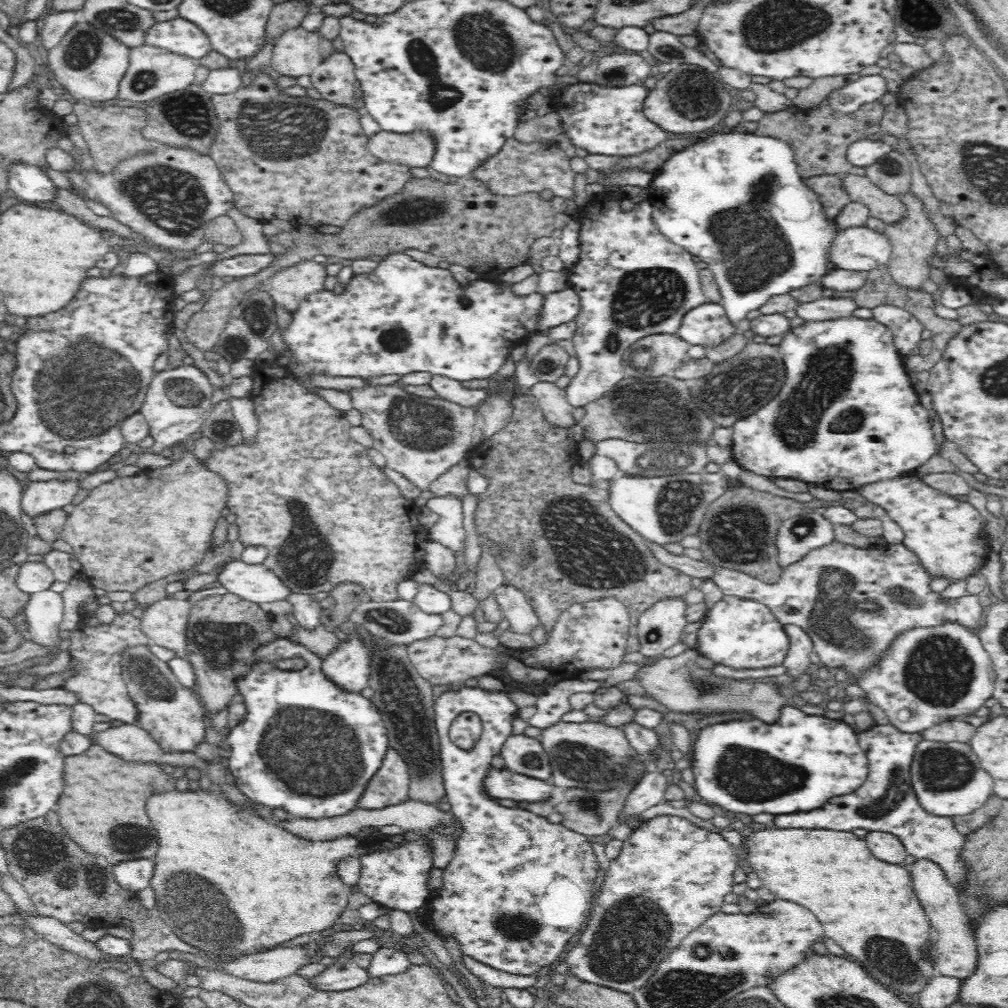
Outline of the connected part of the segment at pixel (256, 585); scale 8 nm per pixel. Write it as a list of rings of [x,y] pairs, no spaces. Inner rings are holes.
[[[232,561],[221,569],[218,577],[224,588],[251,603],[288,601],[293,593],[273,569],[263,564]]]

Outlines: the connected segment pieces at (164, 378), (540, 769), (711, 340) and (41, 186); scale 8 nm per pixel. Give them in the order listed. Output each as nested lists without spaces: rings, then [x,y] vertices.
[[[184,364],[178,368],[154,372],[146,387],[139,414],[146,420],[149,434],[154,439],[158,450],[178,445],[189,435],[194,434],[214,408],[212,405],[214,389],[204,372],[194,365]]]
[[[509,733],[499,753],[508,771],[544,781],[551,776],[548,756],[536,737]]]
[[[706,301],[689,309],[681,317],[674,334],[689,346],[716,346],[728,334],[736,331],[722,305]]]
[[[17,162],[11,166],[7,180],[12,196],[22,198],[22,202],[42,204],[42,202],[56,202],[58,198],[58,187],[35,165]]]

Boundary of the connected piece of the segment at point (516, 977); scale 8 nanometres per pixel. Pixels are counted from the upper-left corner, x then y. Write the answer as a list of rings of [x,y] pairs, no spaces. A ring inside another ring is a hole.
[[[467,954],[462,956],[462,962],[464,962],[464,965],[470,970],[472,975],[478,977],[480,982],[489,983],[496,989],[500,987],[526,989],[538,980],[538,978],[534,978],[535,974],[520,976],[520,974],[508,974],[508,972],[496,970],[496,968],[492,968]]]

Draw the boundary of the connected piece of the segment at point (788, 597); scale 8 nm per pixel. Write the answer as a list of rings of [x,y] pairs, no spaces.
[[[832,541],[824,546],[812,548],[812,550],[806,552],[800,560],[782,566],[780,578],[778,578],[776,582],[760,581],[756,577],[750,576],[748,573],[725,568],[719,568],[712,579],[716,586],[722,590],[722,594],[725,598],[729,597],[742,600],[752,600],[756,603],[760,603],[761,606],[764,606],[765,610],[768,610],[770,616],[776,619],[776,622],[781,625],[796,625],[797,627],[800,627],[800,630],[804,631],[808,637],[810,637],[810,641],[812,641],[812,651],[814,651],[814,654],[816,654],[818,660],[820,660],[819,666],[825,666],[832,673],[840,668],[840,670],[848,676],[848,680],[851,682],[863,678],[868,671],[874,670],[874,668],[878,667],[879,664],[882,663],[882,660],[887,658],[887,654],[889,653],[889,650],[891,650],[892,644],[904,633],[907,633],[912,629],[943,627],[948,624],[948,622],[953,621],[951,611],[955,600],[952,598],[946,598],[946,600],[944,600],[941,592],[936,592],[931,588],[931,574],[923,565],[923,562],[920,561],[920,557],[916,555],[916,552],[905,547],[903,543],[887,543],[886,546],[856,548],[854,546],[846,546],[844,543]]]

